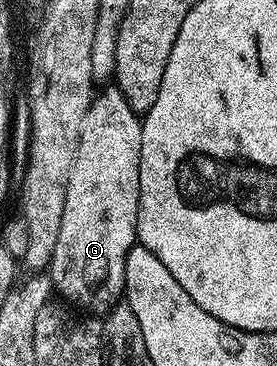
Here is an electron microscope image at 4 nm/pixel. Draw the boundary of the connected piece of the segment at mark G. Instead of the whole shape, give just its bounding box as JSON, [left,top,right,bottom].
[50,84,142,315]

